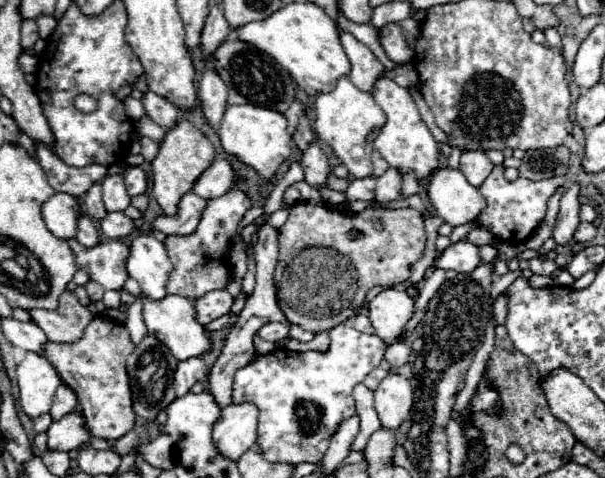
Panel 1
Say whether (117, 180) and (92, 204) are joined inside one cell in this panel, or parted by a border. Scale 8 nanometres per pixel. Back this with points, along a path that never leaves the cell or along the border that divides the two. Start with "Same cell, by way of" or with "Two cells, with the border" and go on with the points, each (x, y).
Two cells, with the border (101, 182), (102, 200), (108, 212)

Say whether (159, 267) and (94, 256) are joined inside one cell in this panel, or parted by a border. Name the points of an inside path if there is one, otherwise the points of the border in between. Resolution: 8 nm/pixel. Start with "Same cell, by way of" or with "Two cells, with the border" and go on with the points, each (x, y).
Two cells, with the border (127, 242), (129, 246), (129, 254), (126, 254), (126, 259), (123, 263), (125, 264), (128, 277)

